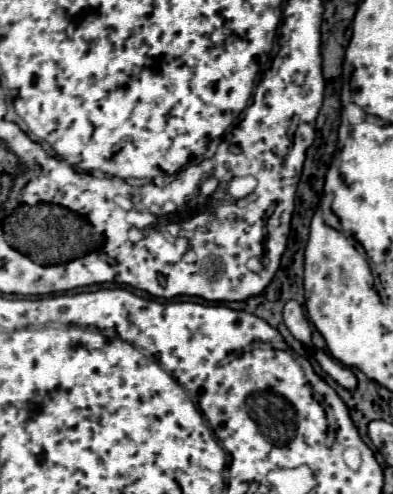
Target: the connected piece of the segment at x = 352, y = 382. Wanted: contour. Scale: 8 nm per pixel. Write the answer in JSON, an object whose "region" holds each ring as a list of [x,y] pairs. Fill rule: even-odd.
{"region":[[[315,351],[315,359],[319,361],[319,365],[341,385],[341,387],[345,387],[345,389],[353,389],[355,385],[357,385],[357,379],[355,379],[355,375],[347,369],[347,367],[343,367],[343,365],[339,365],[331,355],[327,355],[327,353],[323,353],[323,351]]]}

